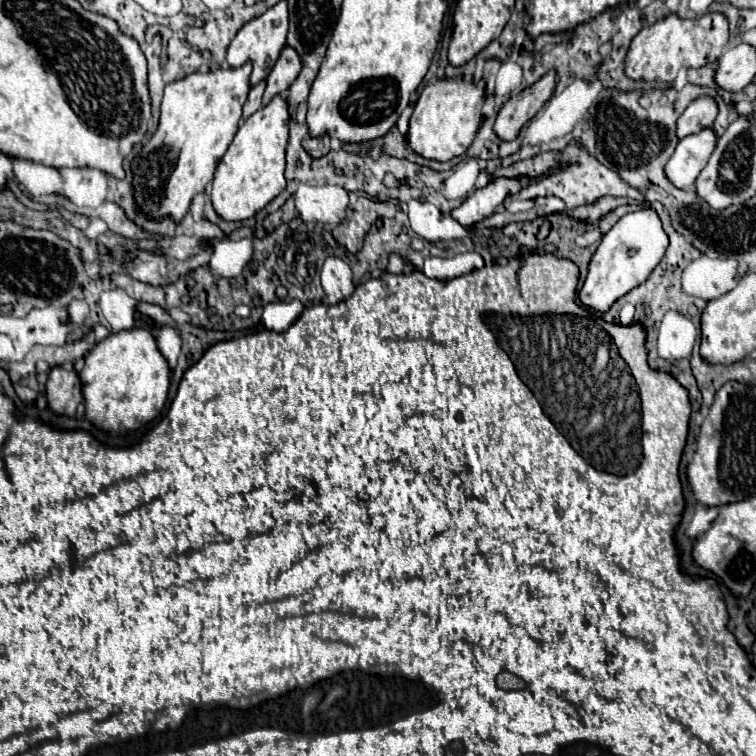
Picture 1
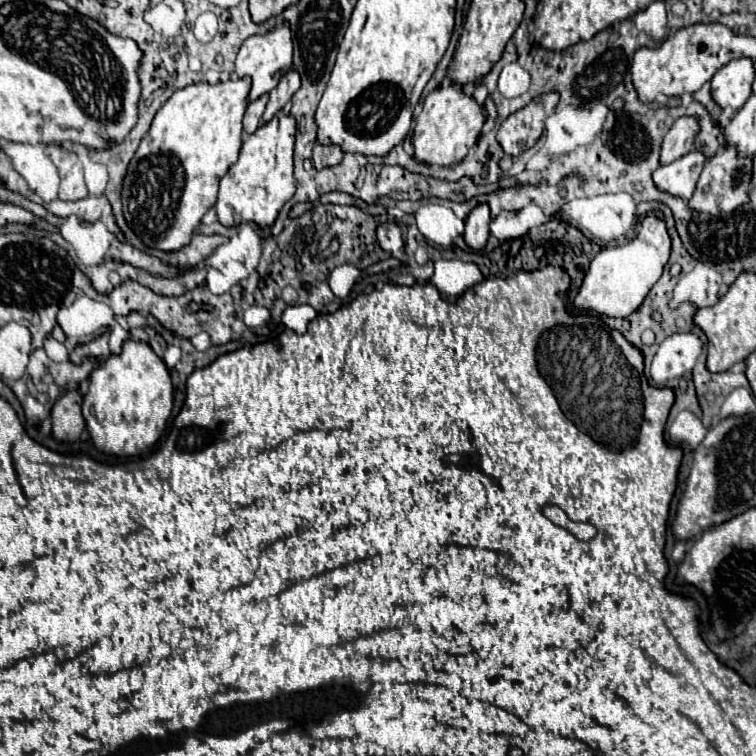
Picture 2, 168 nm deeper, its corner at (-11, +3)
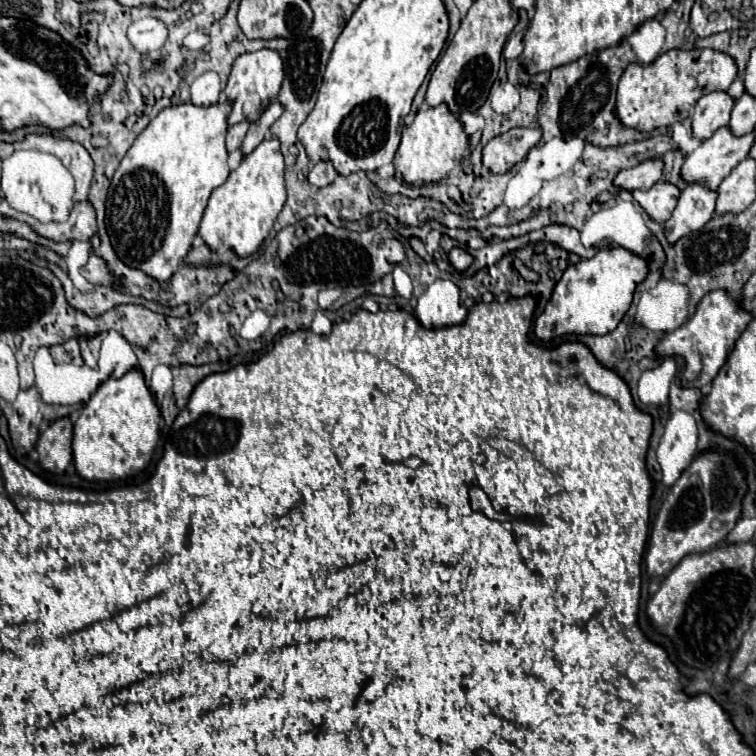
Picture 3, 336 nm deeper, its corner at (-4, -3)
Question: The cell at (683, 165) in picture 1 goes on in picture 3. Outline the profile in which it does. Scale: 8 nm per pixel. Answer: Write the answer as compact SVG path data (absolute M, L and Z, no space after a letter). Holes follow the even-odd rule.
M658 181L652 189L648 191L634 191L632 197L640 203L640 207L654 219L656 223L666 223L678 203L678 187Z

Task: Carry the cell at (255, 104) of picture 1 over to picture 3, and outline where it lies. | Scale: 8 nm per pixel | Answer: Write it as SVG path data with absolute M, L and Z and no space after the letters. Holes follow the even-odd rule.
M242 121L242 123L238 123L238 125L228 129L228 135L226 135L226 149L228 149L228 153L236 151L242 145L242 139L244 139L244 135L248 131L248 125L250 125L248 121Z

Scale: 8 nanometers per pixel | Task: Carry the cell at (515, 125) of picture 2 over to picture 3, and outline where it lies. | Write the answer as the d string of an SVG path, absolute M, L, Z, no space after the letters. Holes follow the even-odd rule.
M510 129L498 135L482 149L482 163L490 173L508 173L516 163L520 163L532 147L538 145L542 133L540 129Z

